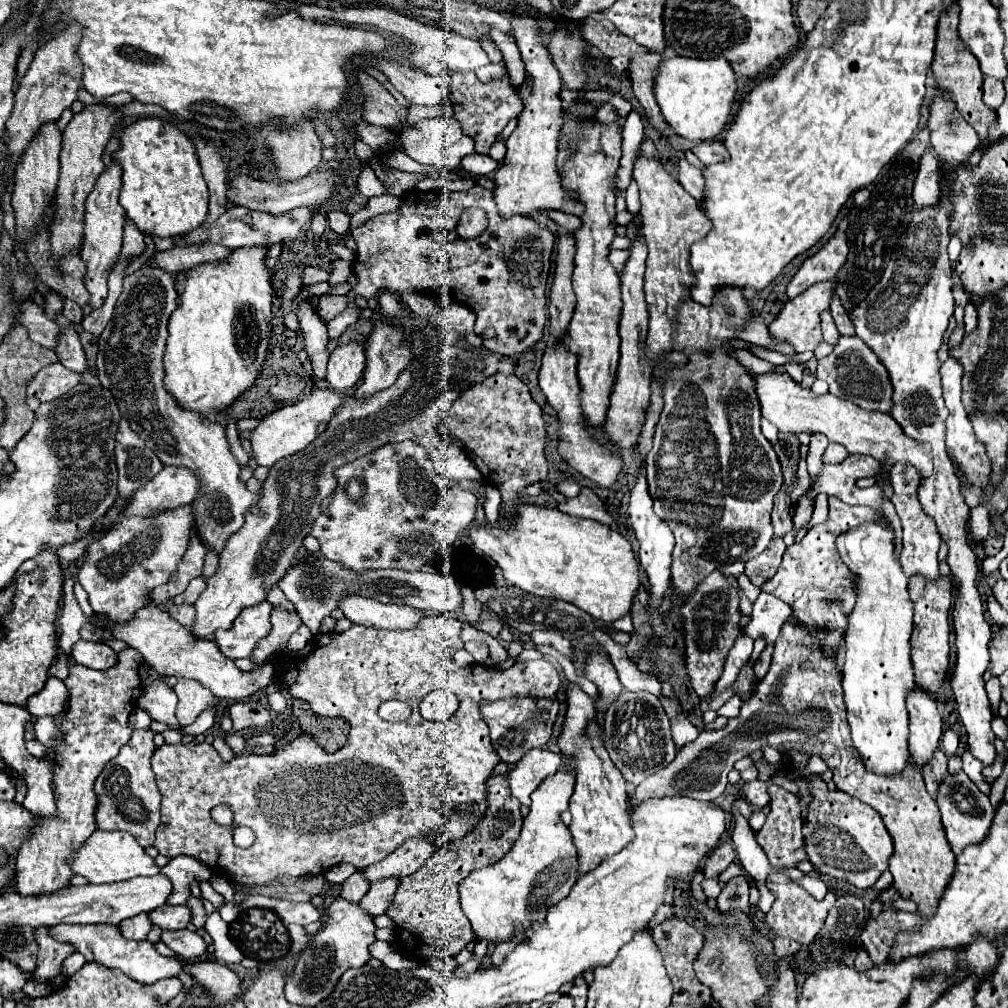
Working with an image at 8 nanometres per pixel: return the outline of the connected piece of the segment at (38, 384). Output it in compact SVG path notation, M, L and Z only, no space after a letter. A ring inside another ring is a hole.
M55 362L39 370L37 376L33 376L33 380L27 384L27 394L39 398L41 402L51 402L67 394L79 382L81 382L81 374L67 370L63 364Z

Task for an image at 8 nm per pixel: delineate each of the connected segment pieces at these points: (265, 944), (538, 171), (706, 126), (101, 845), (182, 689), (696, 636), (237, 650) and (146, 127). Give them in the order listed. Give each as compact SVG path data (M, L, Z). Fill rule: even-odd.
M247 908L229 924L229 938L257 962L275 962L289 952L289 934L273 910Z
M521 18L513 22L513 32L517 46L521 50L523 62L527 66L527 74L533 80L533 94L523 104L523 112L517 118L517 126L511 132L511 136L505 138L507 142L507 154L501 162L501 166L495 172L495 190L493 198L495 204L505 220L511 216L525 216L533 218L535 214L541 214L545 210L563 210L569 214L575 214L577 202L565 200L565 192L561 188L557 166L555 166L555 154L557 154L557 140L561 130L561 76L547 52L547 48L541 44L535 28L533 18Z
M675 56L663 60L655 78L655 98L667 124L691 142L715 140L731 122L737 96L737 78L725 58L685 58Z
M95 830L91 838L81 846L77 856L71 862L75 874L85 876L91 884L107 884L131 880L135 876L155 876L159 874L159 866L155 860L137 844L137 840L129 832L103 832Z
M179 678L175 694L179 696L177 718L181 726L193 724L201 712L215 708L219 702L209 688L205 688L201 682L193 678Z
M715 570L699 584L695 596L681 606L681 616L683 616L685 646L687 646L687 674L691 678L693 690L703 698L711 694L715 682L721 678L727 654L733 648L735 640L741 636L739 588L731 586L721 570Z
M261 602L257 606L245 608L233 622L229 630L217 630L213 634L213 640L217 642L219 650L237 660L237 658L247 658L255 646L261 642L271 632L271 604Z
M143 118L123 130L121 142L123 146L115 152L123 168L119 204L139 232L145 236L179 238L199 228L207 216L209 192L191 140L167 120Z

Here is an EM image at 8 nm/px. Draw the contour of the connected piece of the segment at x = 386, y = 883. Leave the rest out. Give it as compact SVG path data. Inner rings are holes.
M387 878L387 880L379 880L379 882L373 882L369 892L363 896L363 900L359 902L359 906L371 916L381 916L385 914L385 910L389 908L391 900L393 900L393 894L395 894L395 888L397 888L397 880L395 878Z

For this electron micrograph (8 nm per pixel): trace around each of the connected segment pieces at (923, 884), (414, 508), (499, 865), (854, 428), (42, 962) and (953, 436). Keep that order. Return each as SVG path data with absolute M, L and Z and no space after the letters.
M789 618L789 622L783 626L781 636L775 642L773 658L767 676L759 682L753 696L743 702L739 716L729 718L727 724L719 730L703 730L697 740L685 744L679 748L675 760L655 772L653 776L647 776L631 794L627 800L627 812L633 812L633 804L641 804L641 800L649 798L661 798L661 796L689 796L697 800L715 800L719 794L723 794L727 786L727 774L733 768L733 764L745 756L749 756L753 750L773 746L775 750L783 752L807 752L821 756L827 764L827 768L833 772L833 782L837 790L843 790L851 794L853 798L869 804L879 812L883 818L893 844L895 852L889 860L889 872L893 874L893 888L899 892L903 900L913 900L917 904L917 912L923 920L929 920L933 912L937 912L937 904L941 900L941 892L945 890L945 884L949 882L949 876L953 876L953 864L955 856L949 848L949 842L945 840L945 832L941 828L941 816L939 808L925 790L925 782L921 772L909 764L899 776L877 776L865 770L863 760L859 752L853 748L853 742L849 740L849 728L845 720L845 702L843 702L843 688L841 688L841 674L837 670L835 660L823 656L821 648L817 646L817 640L813 640L807 632L801 632Z
M403 440L403 442L381 446L375 452L371 452L369 456L365 456L365 462L357 462L357 466L343 466L343 468L339 468L337 474L335 474L335 478L337 478L337 488L333 490L333 496L329 500L323 500L321 502L321 514L315 518L315 524L313 524L313 532L311 534L321 542L321 556L325 556L325 558L329 558L333 562L339 562L343 568L349 568L353 572L379 570L379 568L395 568L395 570L405 570L405 572L415 572L415 570L437 572L435 558L437 558L439 550L443 546L453 546L455 540L459 538L461 530L465 530L473 522L473 518L475 518L475 510L477 510L477 498L475 498L475 494L459 488L455 484L455 480L451 480L447 476L441 476L435 470L435 466L433 466L429 454L425 452L425 448L419 446L413 440Z
M561 764L561 768L557 770L555 776L549 776L543 780L543 784L533 792L531 796L531 812L523 822L523 830L521 836L517 838L517 844L513 844L511 852L507 852L499 862L475 870L471 876L467 876L467 880L461 882L461 908L465 912L465 916L469 918L473 932L477 936L477 940L487 940L489 944L501 944L511 940L513 936L519 936L521 940L525 940L525 932L529 930L531 922L539 922L545 924L545 916L547 910L557 904L559 900L563 900L567 896L567 892L575 886L577 882L577 868L579 868L579 860L577 860L577 848L573 844L573 838L569 836L569 828L563 824L561 820L561 812L567 810L571 792L573 792L573 776L565 770L565 766Z
M767 372L755 376L755 380L761 414L771 424L775 424L779 432L821 432L829 438L829 442L843 444L849 454L869 454L889 468L897 464L897 460L909 460L909 464L917 468L921 478L933 472L929 444L921 444L905 436L903 428L893 420L889 412L865 412L863 408L857 408L857 404L833 394L813 396L811 390L801 388L789 374Z
M35 928L37 940L37 968L31 972L33 982L49 982L61 974L61 964L67 956L75 954L73 944L57 942L49 936L49 928Z
M941 368L941 378L943 378L943 398L945 398L945 404L949 408L949 418L947 418L947 450L949 454L959 462L959 468L965 472L967 476L967 482L971 486L963 486L963 496L965 496L965 502L973 508L979 504L981 496L983 496L983 488L987 486L989 482L989 472L991 472L991 462L985 454L985 446L975 438L973 434L973 426L971 422L965 418L965 410L963 410L963 404L961 404L961 398L949 398L949 390L947 390L947 372L943 372Z

